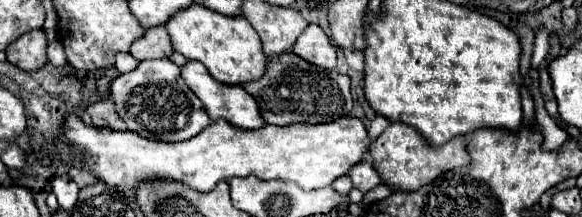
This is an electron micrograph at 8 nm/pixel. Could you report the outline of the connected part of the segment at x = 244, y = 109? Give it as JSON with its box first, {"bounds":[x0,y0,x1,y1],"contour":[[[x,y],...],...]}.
{"bounds":[181,61,265,129],"contour":[[[187,61],[187,65],[181,67],[181,77],[195,91],[195,95],[203,101],[205,111],[209,113],[211,121],[225,119],[225,121],[229,121],[229,123],[233,123],[235,127],[241,127],[241,129],[257,129],[257,127],[265,125],[265,121],[259,115],[259,107],[257,107],[255,99],[243,89],[243,85],[225,85],[225,83],[219,83],[217,79],[213,79],[209,75],[209,71],[199,61]]]}

